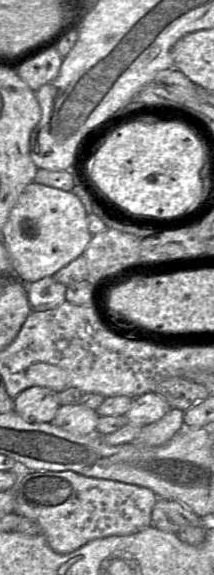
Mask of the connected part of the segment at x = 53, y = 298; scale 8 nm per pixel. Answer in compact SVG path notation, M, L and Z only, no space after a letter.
M44 277L27 285L27 295L32 311L47 311L59 307L66 301L66 285Z

